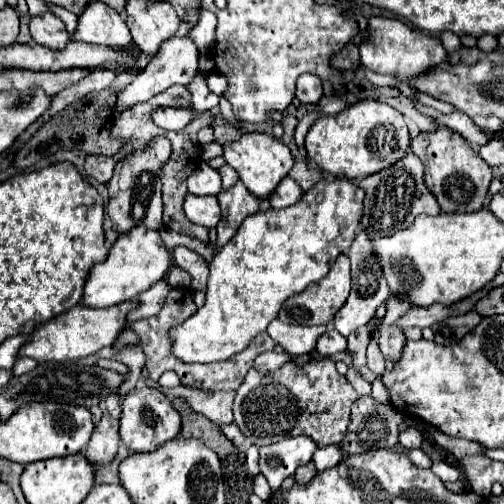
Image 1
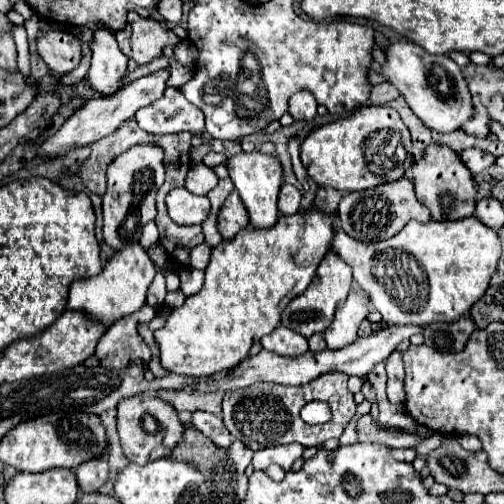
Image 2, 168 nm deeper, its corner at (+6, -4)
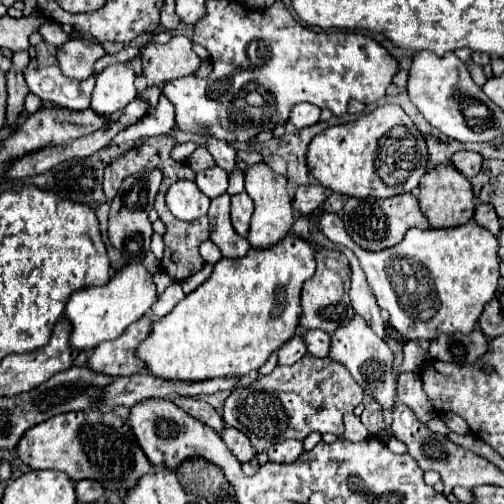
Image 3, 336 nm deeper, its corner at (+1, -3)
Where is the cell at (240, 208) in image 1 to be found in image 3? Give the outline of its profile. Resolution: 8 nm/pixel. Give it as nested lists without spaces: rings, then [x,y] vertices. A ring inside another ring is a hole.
[[[238,193],[232,197],[232,207],[230,207],[230,217],[232,217],[232,225],[236,229],[238,235],[246,237],[248,229],[250,229],[250,217],[254,213],[254,205],[252,199],[248,197],[248,193]]]

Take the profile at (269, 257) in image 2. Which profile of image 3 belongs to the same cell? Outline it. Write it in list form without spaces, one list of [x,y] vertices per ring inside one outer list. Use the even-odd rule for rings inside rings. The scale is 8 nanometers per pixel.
[[[288,233],[278,243],[266,249],[250,249],[244,257],[222,257],[212,275],[192,293],[188,293],[166,317],[154,323],[150,337],[138,347],[138,357],[146,361],[148,371],[162,379],[180,381],[204,381],[214,377],[238,377],[254,369],[260,369],[268,355],[288,341],[298,325],[300,315],[300,291],[316,271],[314,261],[316,245],[294,233]]]

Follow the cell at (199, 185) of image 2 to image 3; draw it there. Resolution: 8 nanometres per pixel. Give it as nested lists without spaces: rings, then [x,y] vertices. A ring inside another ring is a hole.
[[[210,167],[210,169],[198,171],[194,183],[198,185],[198,189],[200,189],[204,195],[208,195],[210,199],[214,199],[214,197],[226,193],[228,173],[222,171],[222,167]]]

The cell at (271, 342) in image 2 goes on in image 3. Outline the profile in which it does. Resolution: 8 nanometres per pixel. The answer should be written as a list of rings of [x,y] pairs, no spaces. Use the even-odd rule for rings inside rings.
[[[294,335],[276,353],[278,353],[278,365],[294,365],[298,359],[302,359],[308,353],[308,349],[302,335]]]

